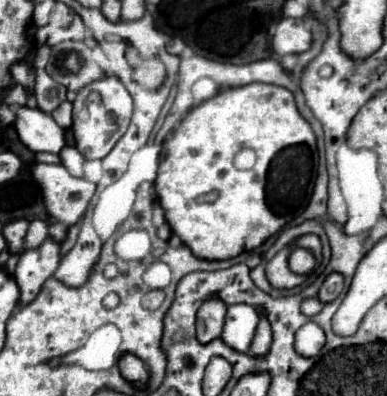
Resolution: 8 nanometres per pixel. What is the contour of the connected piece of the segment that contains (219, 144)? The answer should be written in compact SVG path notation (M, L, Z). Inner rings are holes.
M250 83L244 87L224 89L212 99L196 105L188 113L188 117L174 129L172 137L162 143L158 177L154 181L158 201L164 209L170 229L200 259L224 261L238 257L244 251L254 251L268 237L272 237L268 235L270 231L276 233L274 221L280 221L280 215L272 213L266 203L266 167L270 167L270 159L274 159L274 155L278 155L282 147L294 147L294 143L306 143L306 147L314 147L316 137L312 127L298 113L294 95L284 87ZM244 147L256 151L256 165L248 171L240 171L234 167L234 157Z

